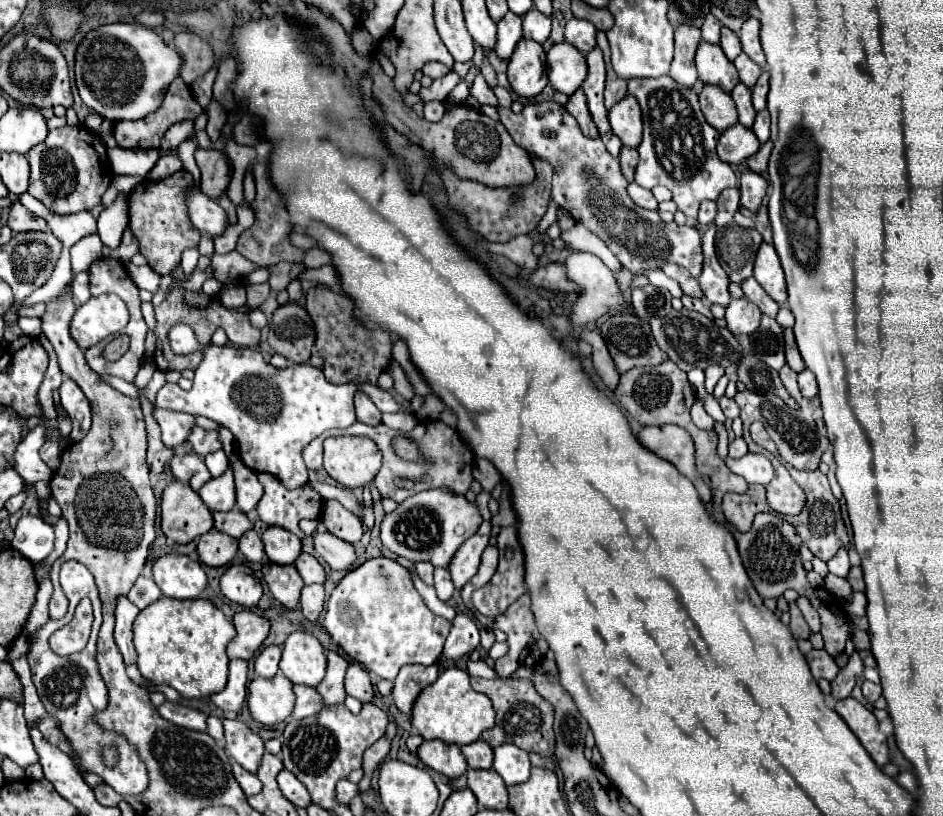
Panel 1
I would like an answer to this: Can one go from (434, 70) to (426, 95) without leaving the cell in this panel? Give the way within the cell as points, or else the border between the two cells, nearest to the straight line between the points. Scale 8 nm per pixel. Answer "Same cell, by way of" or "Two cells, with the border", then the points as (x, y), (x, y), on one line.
Two cells, with the border (434, 80), (444, 77), (447, 73), (450, 73), (452, 70)

